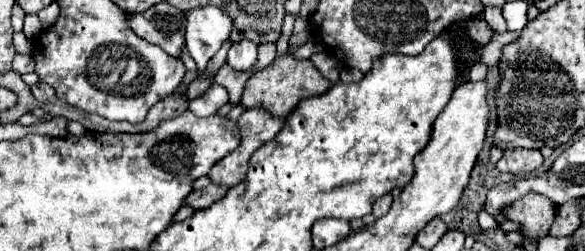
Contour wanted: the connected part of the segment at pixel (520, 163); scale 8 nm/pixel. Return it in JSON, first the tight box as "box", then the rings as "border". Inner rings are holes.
{"box":[497,148,543,174],"border":[[[513,148],[501,156],[501,160],[497,162],[497,168],[501,172],[511,172],[511,174],[529,174],[541,164],[543,164],[543,156],[539,150]]]}

